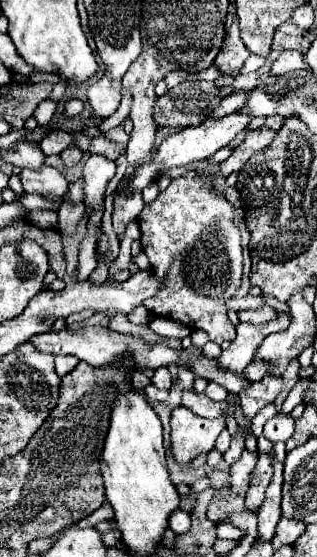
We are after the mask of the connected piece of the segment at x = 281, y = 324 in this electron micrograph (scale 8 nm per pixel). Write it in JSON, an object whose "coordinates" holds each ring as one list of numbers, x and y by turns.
{"coordinates":[[279,313,277,319,261,325,239,323,237,337,231,341,227,349,221,351,221,355,217,357,217,365,221,365,221,369,225,371,241,373,253,361,253,353,257,351,257,345,261,345,261,341,267,335,275,331,285,331,289,325,291,325,291,317,287,313]]}

